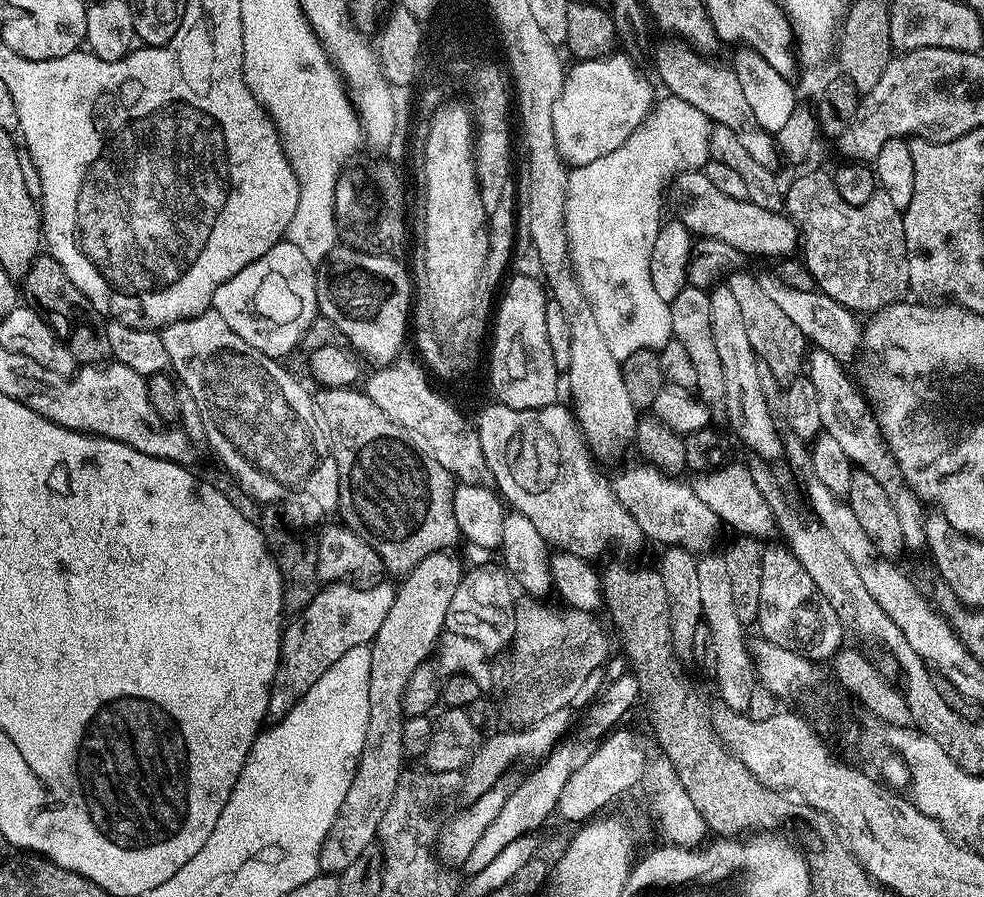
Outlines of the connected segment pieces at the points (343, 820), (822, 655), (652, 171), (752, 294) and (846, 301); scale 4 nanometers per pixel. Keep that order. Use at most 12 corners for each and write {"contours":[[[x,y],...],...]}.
{"contours":[[[448,550],[399,581],[372,640],[354,782],[321,873],[373,847],[406,762],[402,694],[466,571]],[[787,547],[763,549],[759,635],[815,662],[846,629]],[[669,95],[568,173],[570,267],[610,354],[673,339],[650,278],[664,183],[709,119]],[[744,270],[727,286],[759,363],[786,389],[806,338],[771,291]],[[816,168],[822,210],[839,214],[819,291],[856,314],[912,284],[901,209],[881,188],[846,204]]]}

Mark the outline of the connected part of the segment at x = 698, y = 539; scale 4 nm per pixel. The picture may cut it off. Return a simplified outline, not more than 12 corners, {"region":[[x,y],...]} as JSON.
{"region":[[641,464],[612,489],[641,535],[693,553],[717,521],[698,522],[695,489]]}

